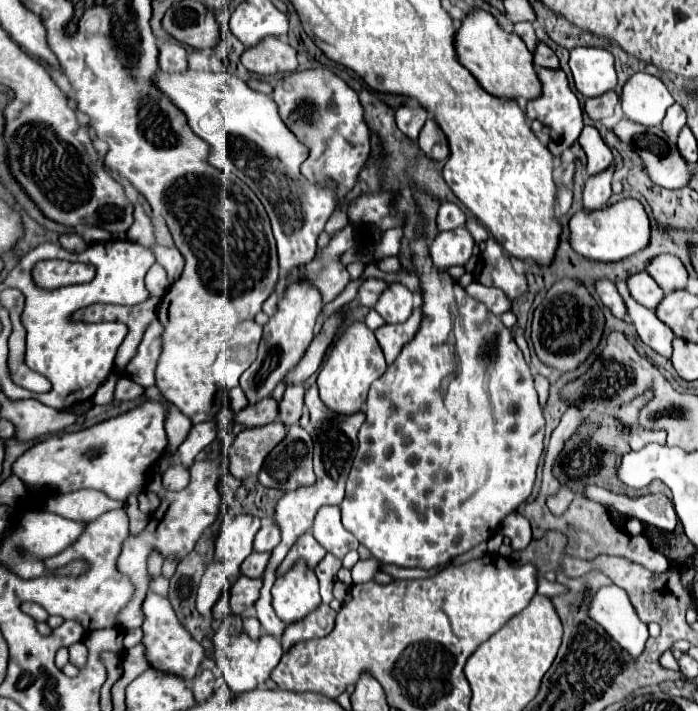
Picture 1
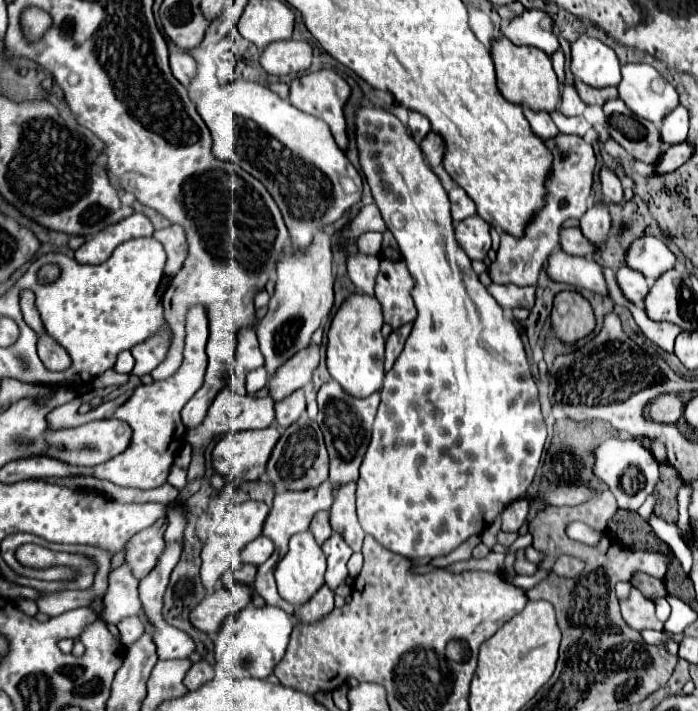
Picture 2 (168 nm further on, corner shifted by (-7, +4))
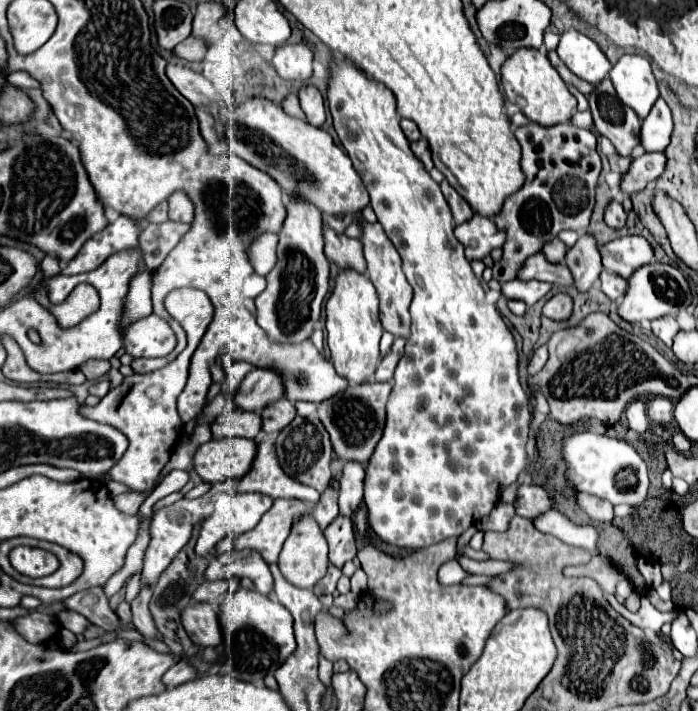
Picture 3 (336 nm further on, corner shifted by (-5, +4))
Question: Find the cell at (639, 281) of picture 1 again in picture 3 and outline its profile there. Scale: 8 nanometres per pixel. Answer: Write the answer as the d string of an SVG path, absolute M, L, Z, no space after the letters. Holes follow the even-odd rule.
M608 271L600 273L600 289L612 299L622 299L622 291L626 289L626 279L618 279L618 275L610 275Z

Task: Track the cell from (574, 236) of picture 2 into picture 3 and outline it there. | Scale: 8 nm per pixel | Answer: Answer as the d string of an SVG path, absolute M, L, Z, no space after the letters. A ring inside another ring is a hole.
M556 237L556 239L552 239L550 243L546 243L542 247L542 253L550 263L560 263L564 259L564 255L566 255L566 245Z

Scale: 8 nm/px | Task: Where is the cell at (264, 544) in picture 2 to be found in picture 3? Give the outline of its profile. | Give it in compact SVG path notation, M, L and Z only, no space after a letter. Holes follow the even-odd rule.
M234 551L218 555L210 561L210 565L204 571L206 581L218 581L218 579L230 579L230 577L250 577L256 585L256 591L262 595L274 593L274 579L268 569L268 563L256 553L256 551Z

